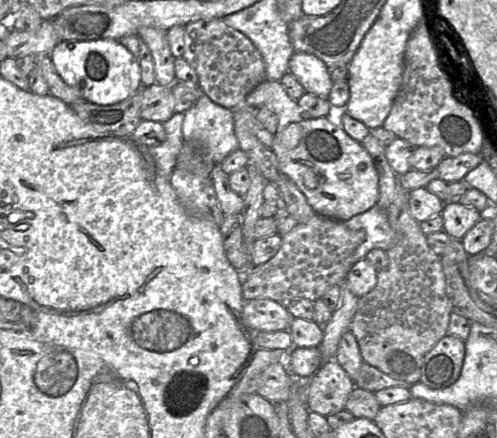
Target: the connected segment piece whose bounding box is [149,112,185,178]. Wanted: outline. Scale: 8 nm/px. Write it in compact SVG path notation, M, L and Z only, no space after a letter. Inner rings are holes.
M185 112L174 113L164 122L166 131L165 141L155 147L149 147L154 158L157 174L170 178L177 163L177 157L183 146L182 125Z

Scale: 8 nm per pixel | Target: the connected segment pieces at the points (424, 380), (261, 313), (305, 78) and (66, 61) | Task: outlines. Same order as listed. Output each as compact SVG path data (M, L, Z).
M447 334L425 355L420 383L433 389L454 384L461 374L465 354L465 341Z
M253 299L244 303L242 318L250 330L273 332L289 331L295 317L288 312L285 304L271 299Z
M294 52L289 60L289 71L306 93L328 98L333 81L329 67L320 58L311 53Z
M119 40L60 41L51 50L50 58L62 80L78 89L83 98L91 103L116 104L142 86L139 56L134 56Z

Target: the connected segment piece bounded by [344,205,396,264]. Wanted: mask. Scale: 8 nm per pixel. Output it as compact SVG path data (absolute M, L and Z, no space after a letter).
M377 205L344 224L351 230L362 229L366 232L365 241L354 252L353 264L364 259L372 249L380 248L387 252L396 243L396 233L389 223L387 211Z

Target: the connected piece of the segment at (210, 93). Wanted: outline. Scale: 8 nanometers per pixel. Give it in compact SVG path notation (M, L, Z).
M222 18L198 20L185 26L185 50L183 55L196 71L198 85L205 95L217 105L232 109L260 83L266 80L266 69L262 55L253 42L242 32L228 26Z

